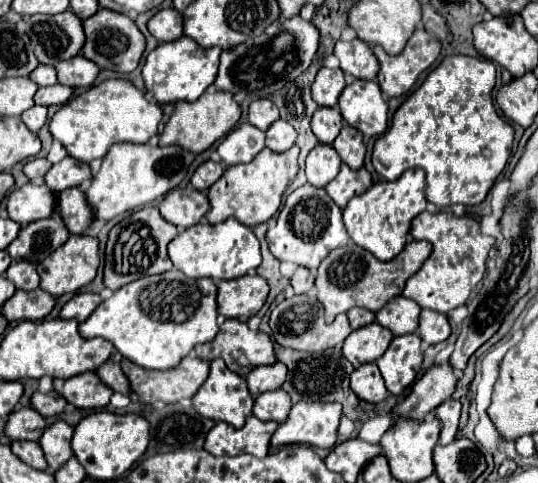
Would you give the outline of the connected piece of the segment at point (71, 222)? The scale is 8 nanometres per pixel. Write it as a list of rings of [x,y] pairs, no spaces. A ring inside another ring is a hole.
[[[67,188],[57,196],[57,212],[71,234],[83,234],[91,224],[91,208],[87,208],[81,188]]]

